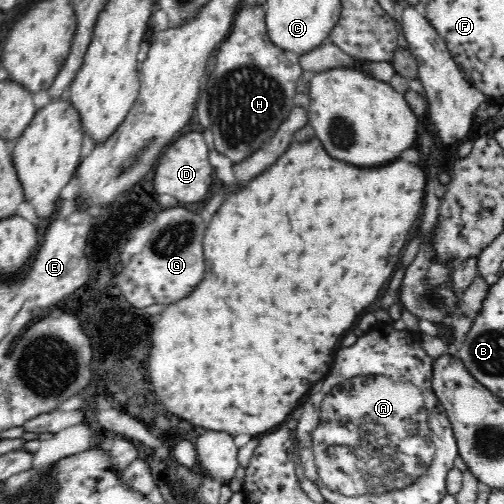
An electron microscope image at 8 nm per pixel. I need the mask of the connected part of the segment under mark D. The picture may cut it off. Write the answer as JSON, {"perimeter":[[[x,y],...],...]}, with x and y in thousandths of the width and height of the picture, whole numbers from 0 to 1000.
{"perimeter":[[[377,262],[361,274],[353,274],[329,306],[321,306],[313,329],[310,329],[310,349],[306,349],[306,377],[313,385],[337,385],[357,401],[393,401],[409,393],[417,369],[421,369],[421,329],[413,321],[413,290],[401,266]]]}

